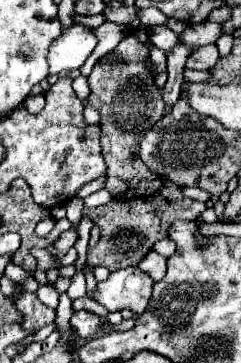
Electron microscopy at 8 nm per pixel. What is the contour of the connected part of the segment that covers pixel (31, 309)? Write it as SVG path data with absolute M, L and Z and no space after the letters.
M22 292L16 298L16 308L24 314L22 328L26 330L40 330L42 326L55 322L56 319L56 310L45 306L32 292Z

